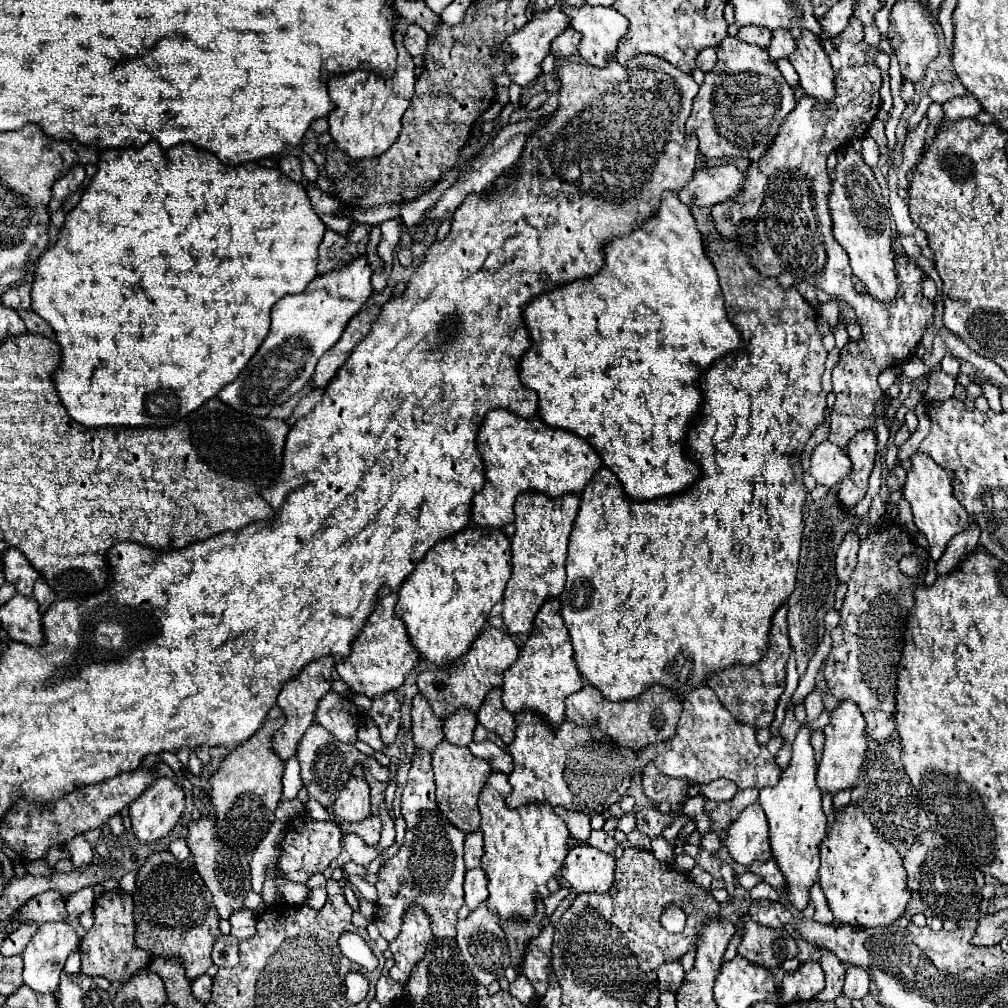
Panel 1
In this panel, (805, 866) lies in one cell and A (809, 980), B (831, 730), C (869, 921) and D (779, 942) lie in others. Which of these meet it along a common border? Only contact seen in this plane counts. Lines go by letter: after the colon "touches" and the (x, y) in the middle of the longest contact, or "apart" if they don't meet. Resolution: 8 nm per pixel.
A: apart
B: touches (816, 781)
C: touches (819, 854)
D: apart

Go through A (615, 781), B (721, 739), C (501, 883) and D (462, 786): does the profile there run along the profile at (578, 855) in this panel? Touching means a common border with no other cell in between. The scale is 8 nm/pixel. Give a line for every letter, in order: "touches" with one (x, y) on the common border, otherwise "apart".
A: apart
B: apart
C: touches (563, 861)
D: apart

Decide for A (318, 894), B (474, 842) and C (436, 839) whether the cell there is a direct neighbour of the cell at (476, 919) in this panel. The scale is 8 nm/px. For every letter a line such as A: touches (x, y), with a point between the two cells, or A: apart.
A: apart
B: apart
C: touches (455, 929)

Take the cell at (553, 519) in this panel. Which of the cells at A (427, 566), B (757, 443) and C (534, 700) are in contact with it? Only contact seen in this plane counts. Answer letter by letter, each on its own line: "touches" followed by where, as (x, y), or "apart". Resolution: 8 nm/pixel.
A: touches (511, 569)
B: touches (567, 547)
C: touches (537, 614)

